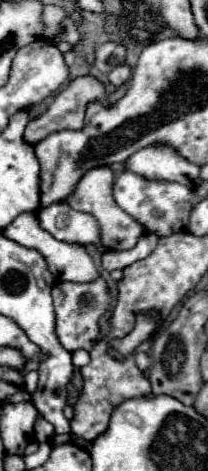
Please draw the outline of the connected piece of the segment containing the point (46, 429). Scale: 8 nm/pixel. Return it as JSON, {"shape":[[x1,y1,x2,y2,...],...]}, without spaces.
{"shape":[[38,418,38,420,36,420,34,434,36,434,36,440,38,440,38,442,50,442,52,432,54,432,54,428,52,428,50,422,46,422,44,418]]}

